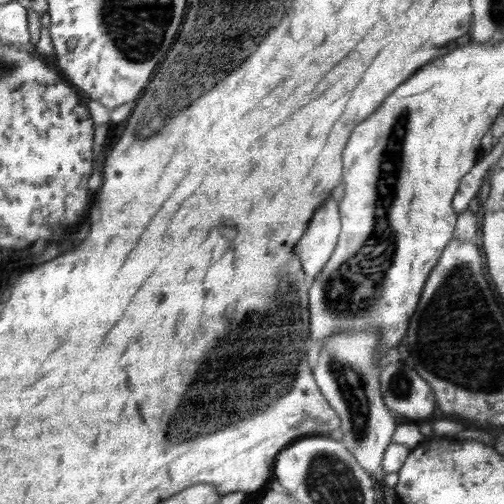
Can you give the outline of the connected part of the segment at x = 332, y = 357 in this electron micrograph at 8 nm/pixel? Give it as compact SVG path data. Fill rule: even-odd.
M354 332L354 334L336 334L322 344L318 366L314 368L316 384L340 418L343 443L354 455L358 464L372 477L375 484L383 480L385 472L382 457L386 447L391 443L396 429L395 417L384 404L379 385L379 374L383 365L376 364L374 348L378 336L372 332Z

